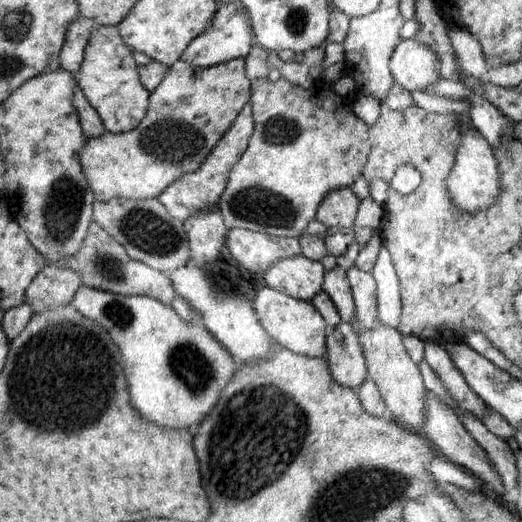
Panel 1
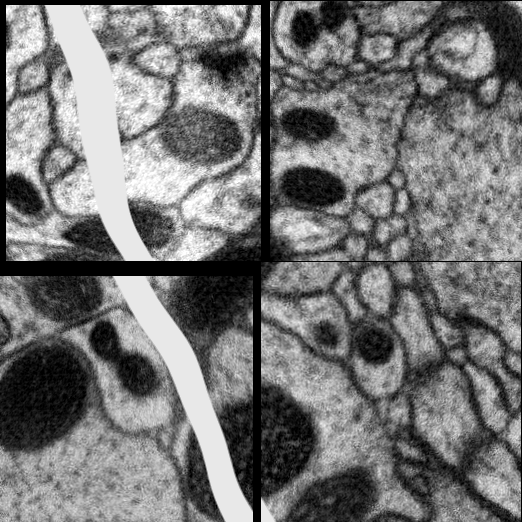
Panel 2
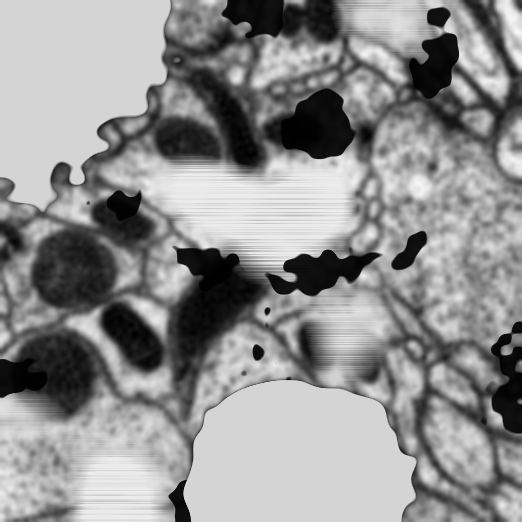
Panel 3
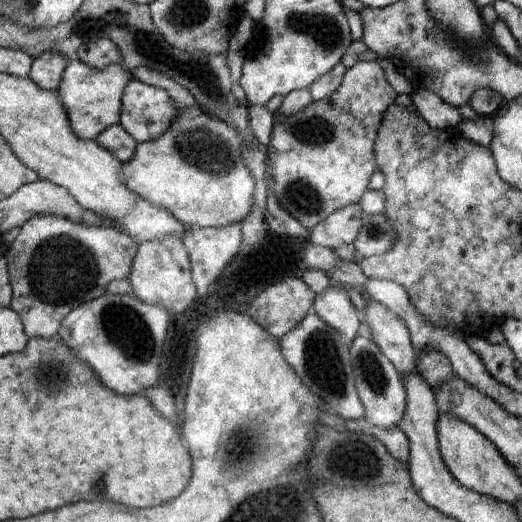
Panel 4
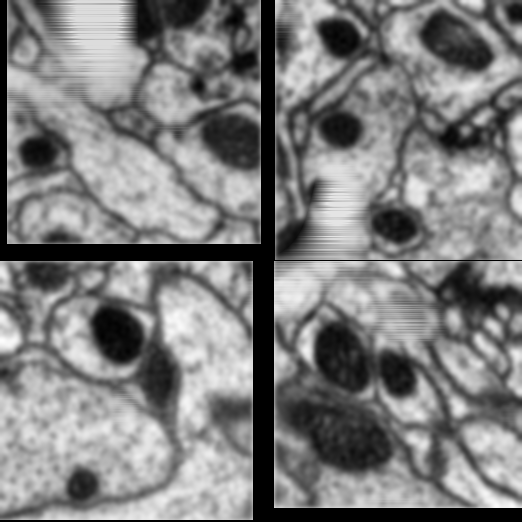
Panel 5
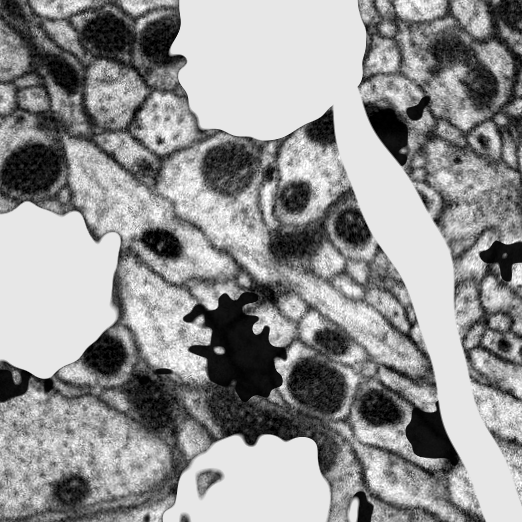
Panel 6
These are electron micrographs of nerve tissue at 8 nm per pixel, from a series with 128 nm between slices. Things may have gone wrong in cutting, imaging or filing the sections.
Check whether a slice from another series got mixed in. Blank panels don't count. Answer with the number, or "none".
none

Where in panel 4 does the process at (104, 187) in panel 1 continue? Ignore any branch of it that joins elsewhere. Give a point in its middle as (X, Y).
(198, 172)

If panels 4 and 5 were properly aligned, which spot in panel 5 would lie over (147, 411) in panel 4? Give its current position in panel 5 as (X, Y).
(138, 408)

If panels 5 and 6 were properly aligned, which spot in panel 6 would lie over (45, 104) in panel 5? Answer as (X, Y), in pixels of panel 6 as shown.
(30, 122)

